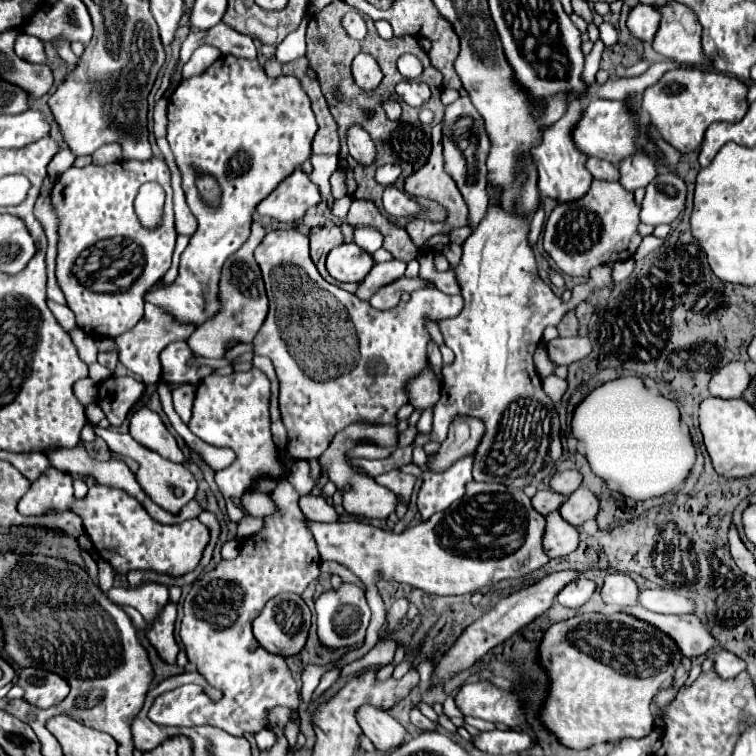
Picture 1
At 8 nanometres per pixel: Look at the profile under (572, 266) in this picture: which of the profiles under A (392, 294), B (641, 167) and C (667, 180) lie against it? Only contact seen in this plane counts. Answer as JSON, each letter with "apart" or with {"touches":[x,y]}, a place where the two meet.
{"A":"apart","B":{"touches":[624,188]},"C":{"touches":[638,215]}}

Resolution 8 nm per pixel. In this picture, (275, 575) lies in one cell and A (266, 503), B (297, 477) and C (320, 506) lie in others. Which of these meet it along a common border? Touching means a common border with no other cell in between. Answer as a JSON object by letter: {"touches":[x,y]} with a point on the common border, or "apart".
{"A":{"touches":[275,504]},"B":{"touches":[293,487]},"C":{"touches":[301,510]}}

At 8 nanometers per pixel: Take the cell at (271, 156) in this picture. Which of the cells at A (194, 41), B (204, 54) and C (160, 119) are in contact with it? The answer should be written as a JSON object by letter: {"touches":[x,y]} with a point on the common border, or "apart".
{"A":{"touches":[239,57]},"B":{"touches":[203,71]},"C":{"touches":[166,117]}}

